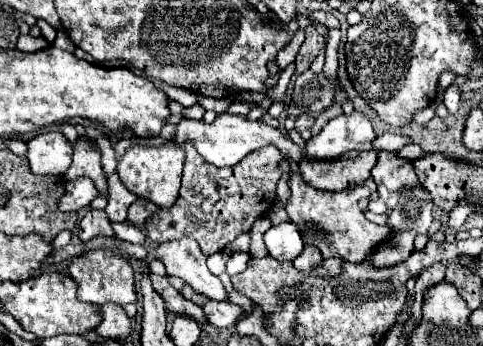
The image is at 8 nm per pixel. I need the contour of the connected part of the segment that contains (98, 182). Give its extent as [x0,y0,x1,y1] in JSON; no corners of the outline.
[65,137,109,197]

